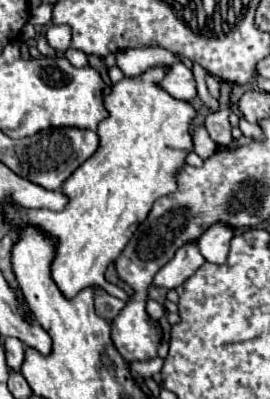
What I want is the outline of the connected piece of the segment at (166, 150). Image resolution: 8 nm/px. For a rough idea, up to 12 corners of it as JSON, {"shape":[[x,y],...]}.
{"shape":[[153,66],[105,98],[99,148],[27,210],[65,298],[100,286],[193,150]]}

